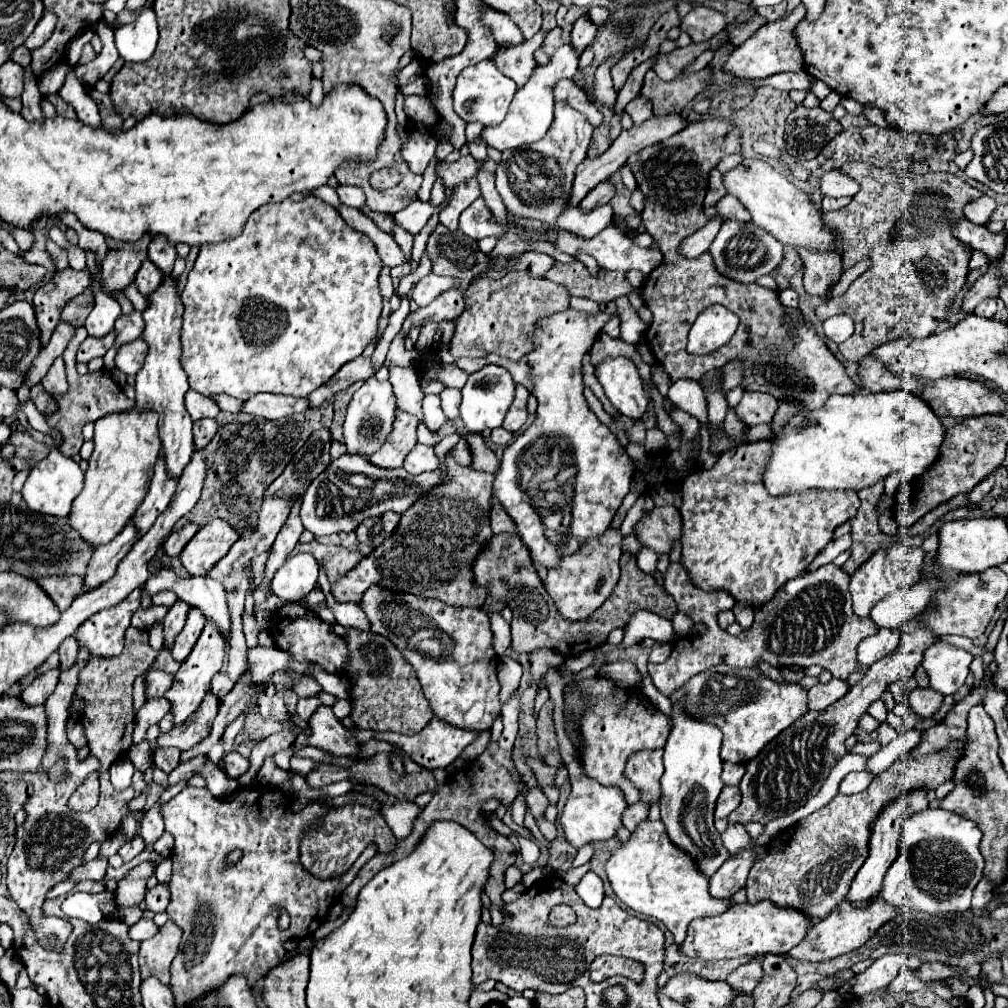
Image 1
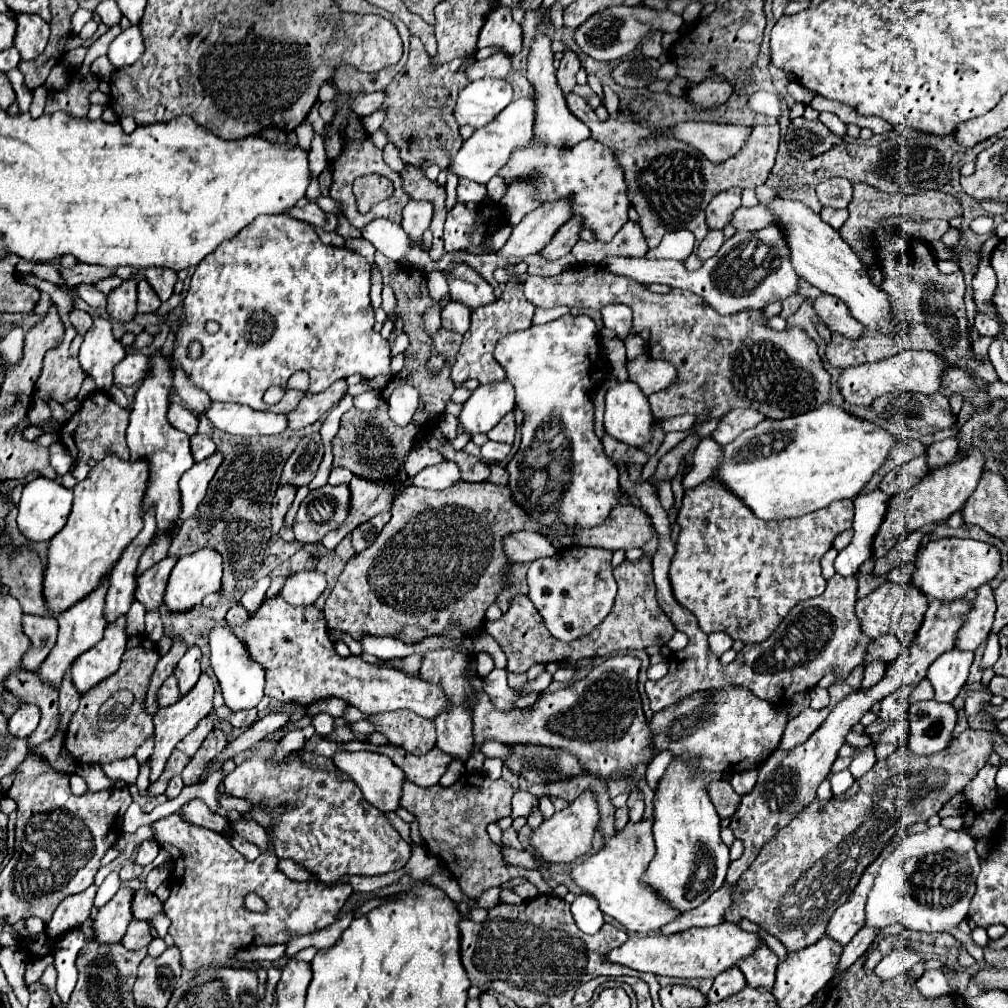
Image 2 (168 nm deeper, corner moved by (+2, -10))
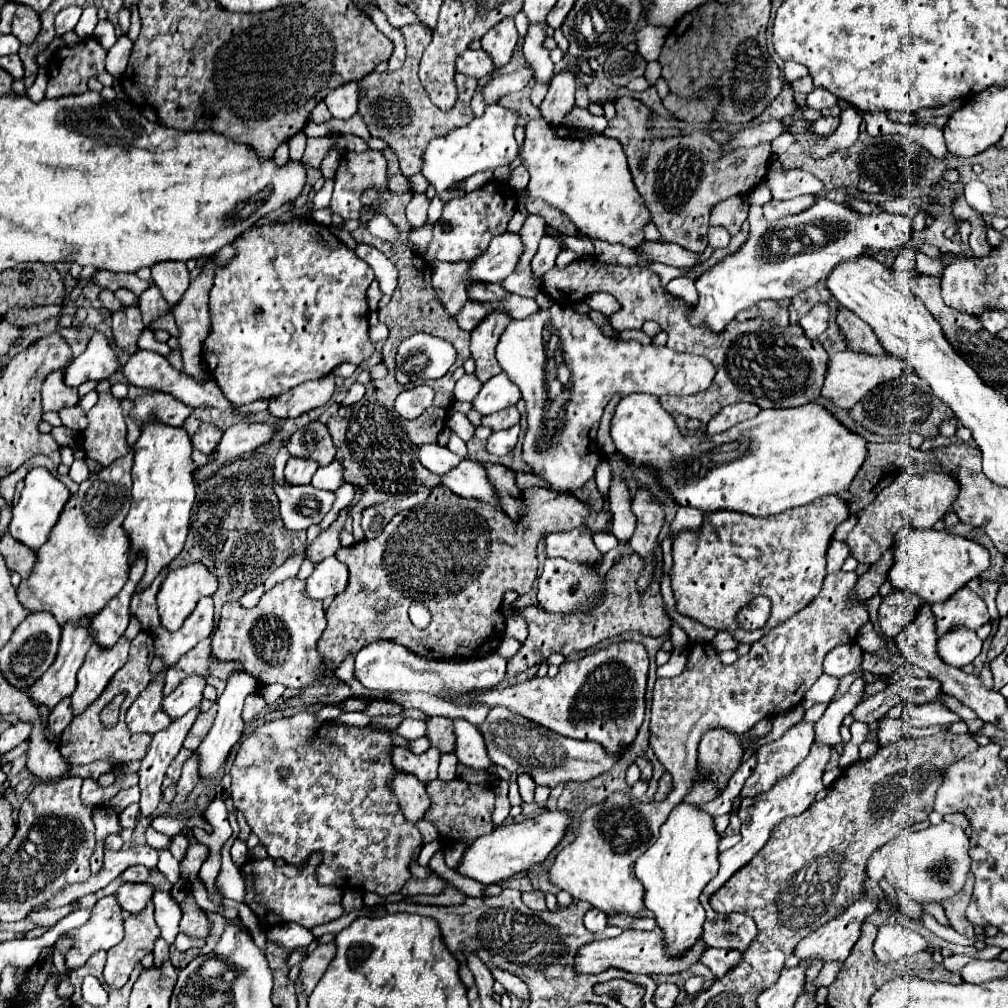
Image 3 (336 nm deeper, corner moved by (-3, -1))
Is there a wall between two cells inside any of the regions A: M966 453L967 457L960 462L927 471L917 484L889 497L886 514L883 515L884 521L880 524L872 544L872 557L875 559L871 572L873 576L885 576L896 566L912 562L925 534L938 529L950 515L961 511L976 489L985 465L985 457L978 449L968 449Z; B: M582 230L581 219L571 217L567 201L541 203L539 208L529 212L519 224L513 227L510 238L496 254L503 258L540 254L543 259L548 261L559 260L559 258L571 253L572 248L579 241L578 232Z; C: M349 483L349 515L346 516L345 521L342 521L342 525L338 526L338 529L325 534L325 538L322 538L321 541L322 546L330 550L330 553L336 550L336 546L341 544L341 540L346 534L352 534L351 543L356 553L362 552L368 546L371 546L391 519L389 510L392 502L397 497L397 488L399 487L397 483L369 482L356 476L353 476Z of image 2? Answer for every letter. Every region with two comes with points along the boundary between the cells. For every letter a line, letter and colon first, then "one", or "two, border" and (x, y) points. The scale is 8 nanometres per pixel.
A: two, border (939, 524), (935, 522), (905, 534), (883, 556), (875, 560)
B: two, border (571, 217), (553, 234), (539, 253)
C: two, border (388, 511), (382, 511), (363, 521), (350, 533)

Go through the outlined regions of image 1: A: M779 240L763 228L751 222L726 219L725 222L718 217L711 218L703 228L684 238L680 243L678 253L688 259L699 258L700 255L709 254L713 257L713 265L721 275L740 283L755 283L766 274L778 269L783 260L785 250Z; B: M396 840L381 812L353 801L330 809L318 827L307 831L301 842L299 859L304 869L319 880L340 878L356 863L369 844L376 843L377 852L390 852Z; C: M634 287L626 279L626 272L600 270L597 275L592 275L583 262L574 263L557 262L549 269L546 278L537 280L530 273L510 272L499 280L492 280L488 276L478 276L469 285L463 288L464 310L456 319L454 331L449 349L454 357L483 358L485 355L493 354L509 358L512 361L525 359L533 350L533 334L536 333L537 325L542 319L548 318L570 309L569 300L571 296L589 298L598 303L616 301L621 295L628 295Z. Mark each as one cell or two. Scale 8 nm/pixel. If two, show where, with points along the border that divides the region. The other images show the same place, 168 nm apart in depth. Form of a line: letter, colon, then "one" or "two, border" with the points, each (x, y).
A: two, border (723, 222), (708, 248), (708, 253)
B: one
C: two, border (546, 278), (548, 277), (553, 281), (559, 282), (571, 295)

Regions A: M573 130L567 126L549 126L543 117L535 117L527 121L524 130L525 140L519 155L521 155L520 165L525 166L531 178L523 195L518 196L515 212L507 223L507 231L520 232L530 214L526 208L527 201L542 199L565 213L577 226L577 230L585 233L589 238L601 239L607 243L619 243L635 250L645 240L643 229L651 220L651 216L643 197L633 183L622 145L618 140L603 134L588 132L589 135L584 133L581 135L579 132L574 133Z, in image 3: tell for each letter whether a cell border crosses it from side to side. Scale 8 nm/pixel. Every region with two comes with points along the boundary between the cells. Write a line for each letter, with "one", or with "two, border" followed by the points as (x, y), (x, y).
A: one

